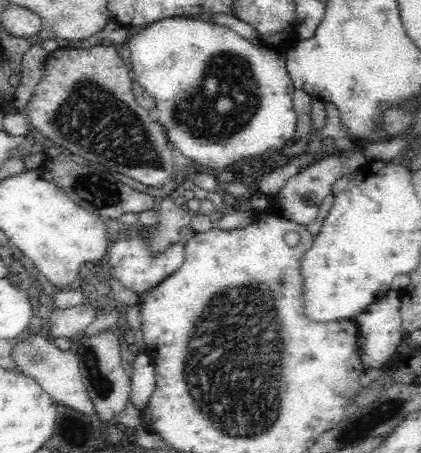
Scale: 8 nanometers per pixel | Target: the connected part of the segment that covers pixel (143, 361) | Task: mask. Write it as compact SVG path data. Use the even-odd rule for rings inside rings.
M145 353L136 356L135 365L129 372L131 391L129 402L142 410L150 400L156 388L156 377L153 361Z

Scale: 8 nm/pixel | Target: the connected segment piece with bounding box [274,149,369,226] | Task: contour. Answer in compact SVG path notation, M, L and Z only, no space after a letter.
M353 149L352 151L336 152L336 155L319 160L316 164L307 169L298 171L284 186L277 192L274 200L275 210L278 210L280 217L294 221L300 225L310 225L318 218L318 208L322 206L322 200L331 193L332 186L338 178L353 173L368 163L365 155Z

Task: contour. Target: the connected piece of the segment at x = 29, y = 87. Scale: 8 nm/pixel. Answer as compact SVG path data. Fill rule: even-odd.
M31 45L24 55L21 64L20 86L14 92L14 101L10 104L18 112L24 110L32 99L37 84L40 84L41 76L44 76L45 60L48 53L39 45Z

